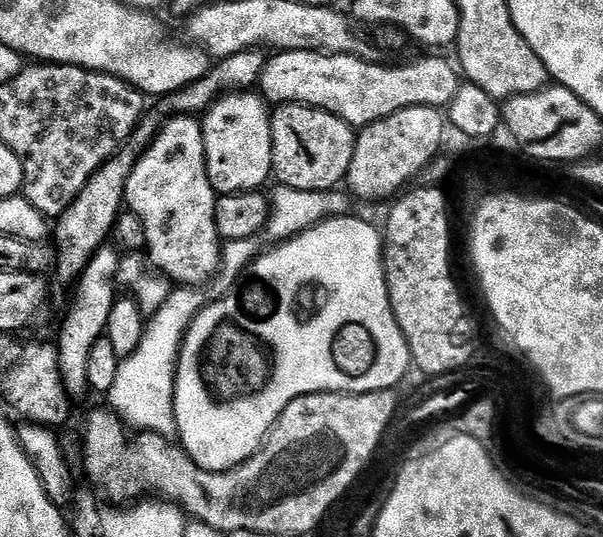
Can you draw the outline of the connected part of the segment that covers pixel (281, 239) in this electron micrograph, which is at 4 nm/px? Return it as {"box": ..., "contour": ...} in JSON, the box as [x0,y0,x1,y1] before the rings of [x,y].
{"box":[108,186,351,440],"contour":[[[275,186],[272,195],[270,220],[262,228],[262,234],[247,239],[231,239],[222,247],[222,261],[218,274],[201,289],[171,290],[168,301],[160,305],[154,315],[149,316],[142,332],[140,349],[121,360],[116,369],[116,381],[108,392],[109,410],[113,411],[127,428],[135,427],[138,433],[162,435],[173,440],[178,434],[176,413],[174,412],[174,386],[178,376],[178,355],[182,342],[186,340],[186,330],[192,321],[210,303],[220,301],[242,278],[247,267],[272,247],[285,243],[309,227],[315,227],[324,219],[337,219],[349,212],[351,196],[345,190],[301,191],[291,187]]]}

